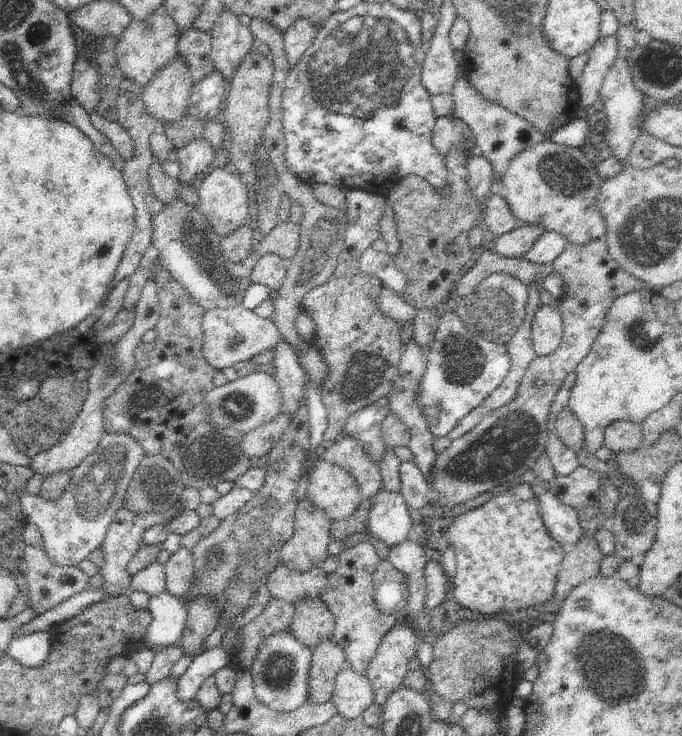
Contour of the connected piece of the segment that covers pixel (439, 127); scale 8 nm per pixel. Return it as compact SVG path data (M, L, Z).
M454 116L438 117L432 129L432 144L443 156L450 149L461 149L469 154L475 146L473 132L462 119Z

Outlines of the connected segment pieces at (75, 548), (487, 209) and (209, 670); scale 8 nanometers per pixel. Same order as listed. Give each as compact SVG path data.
M110 433L102 437L97 449L89 454L71 473L71 479L64 494L57 501L47 501L38 495L22 495L19 500L24 523L34 525L40 531L45 555L58 566L78 565L94 549L101 546L111 518L120 507L130 484L132 475L146 454L143 446L128 433Z
M490 194L484 201L480 225L490 238L495 238L517 229L521 223L512 214L504 196Z
M222 645L206 649L200 653L177 680L179 701L183 703L194 701L202 682L228 664L228 652Z

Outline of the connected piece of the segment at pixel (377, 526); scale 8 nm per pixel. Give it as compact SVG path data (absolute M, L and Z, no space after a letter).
M384 488L375 496L371 506L367 535L390 548L402 544L412 528L412 519L403 495Z

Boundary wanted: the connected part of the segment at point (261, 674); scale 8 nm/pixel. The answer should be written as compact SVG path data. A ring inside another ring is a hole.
M291 628L270 635L260 647L250 668L253 676L255 697L276 712L285 713L298 708L309 700L309 668L313 649L304 646L292 633Z

